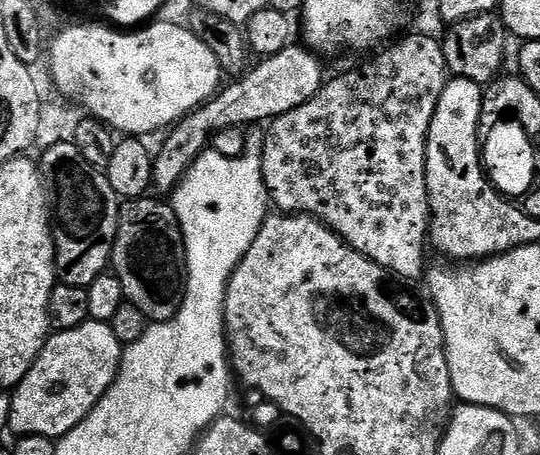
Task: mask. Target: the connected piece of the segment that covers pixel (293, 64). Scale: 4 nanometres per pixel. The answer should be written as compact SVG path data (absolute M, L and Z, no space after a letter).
M290 43L274 57L258 60L257 66L254 64L244 75L230 80L233 81L230 85L228 82L204 105L194 109L172 126L167 133L169 138L162 143L161 150L156 150L153 159L152 188L165 193L161 195L172 194L177 184L185 178L186 171L192 167L193 160L210 148L219 129L250 127L249 125L255 124L256 121L268 123L287 111L295 111L295 107L303 107L307 99L320 93L323 84L322 58L314 50L298 45Z

